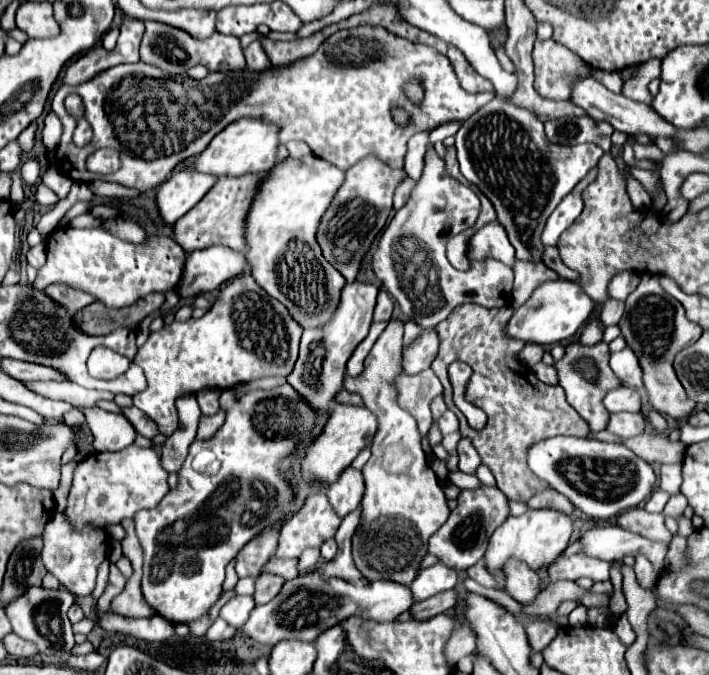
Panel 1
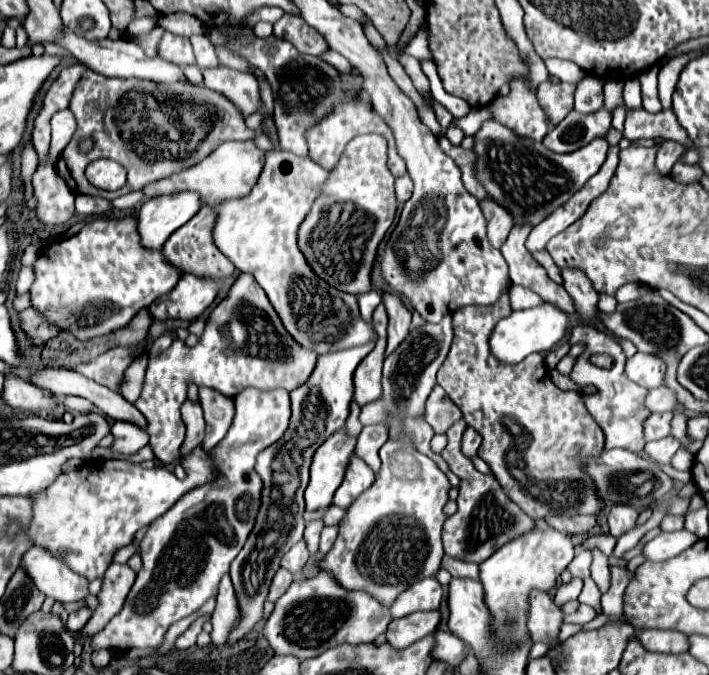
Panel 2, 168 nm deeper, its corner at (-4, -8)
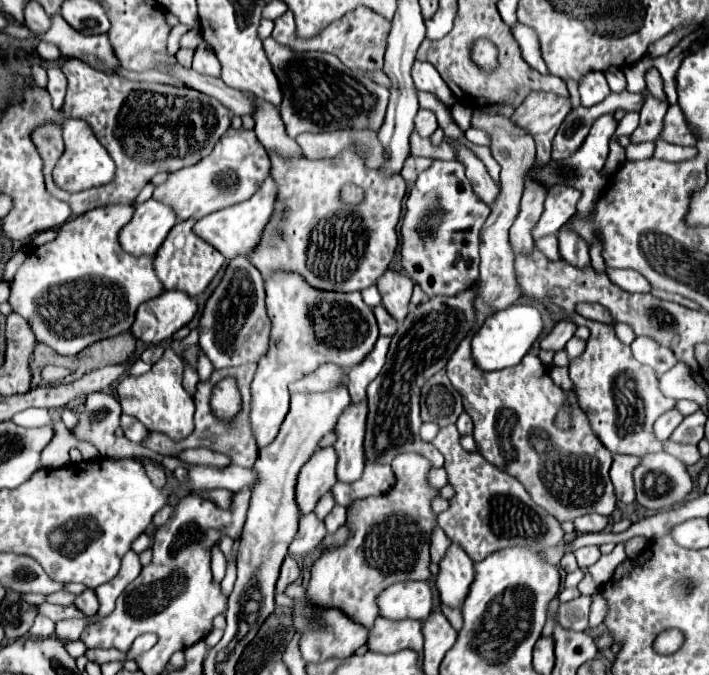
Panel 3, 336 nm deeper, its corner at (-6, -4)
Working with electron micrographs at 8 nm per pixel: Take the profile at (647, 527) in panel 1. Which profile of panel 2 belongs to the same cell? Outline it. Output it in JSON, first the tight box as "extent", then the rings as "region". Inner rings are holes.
{"extent":[608,506,638,538],"region":[[[614,506],[608,514],[608,526],[610,526],[610,534],[614,538],[620,538],[622,534],[638,526],[638,512],[632,506]]]}

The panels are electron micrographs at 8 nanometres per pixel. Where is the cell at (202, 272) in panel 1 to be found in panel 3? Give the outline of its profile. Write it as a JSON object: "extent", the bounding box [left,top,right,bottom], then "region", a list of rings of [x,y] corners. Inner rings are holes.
{"extent":[130,290,196,344],"region":[[[168,290],[138,308],[138,316],[130,332],[144,344],[160,344],[168,340],[176,330],[186,326],[194,314],[196,302],[188,294]]]}

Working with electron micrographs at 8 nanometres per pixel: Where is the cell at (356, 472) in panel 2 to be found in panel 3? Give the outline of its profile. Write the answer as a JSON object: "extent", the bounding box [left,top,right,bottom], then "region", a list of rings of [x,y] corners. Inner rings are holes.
{"extent":[332,400,366,482],"region":[[[366,400],[352,402],[346,406],[346,412],[338,418],[334,426],[336,442],[332,448],[336,450],[336,478],[340,482],[356,482],[364,472],[364,430],[366,430]]]}

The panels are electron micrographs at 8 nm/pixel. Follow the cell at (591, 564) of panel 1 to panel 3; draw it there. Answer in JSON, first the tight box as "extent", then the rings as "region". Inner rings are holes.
{"extent":[574,546,600,566],"region":[[[584,546],[584,548],[578,548],[574,554],[576,554],[580,566],[592,566],[600,558],[600,548],[598,546]]]}

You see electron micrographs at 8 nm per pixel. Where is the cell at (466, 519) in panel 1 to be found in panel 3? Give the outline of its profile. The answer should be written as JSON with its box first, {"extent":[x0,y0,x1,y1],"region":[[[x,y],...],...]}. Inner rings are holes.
{"extent":[432,424,566,562],"region":[[[454,424],[442,428],[432,440],[444,456],[448,484],[454,488],[448,510],[438,514],[438,526],[446,532],[446,536],[460,544],[474,562],[484,560],[496,550],[512,546],[534,548],[534,552],[558,546],[566,536],[560,522],[554,516],[548,518],[548,512],[538,504],[532,506],[530,494],[518,480],[490,464],[480,452],[466,452],[458,440],[460,434]]]}

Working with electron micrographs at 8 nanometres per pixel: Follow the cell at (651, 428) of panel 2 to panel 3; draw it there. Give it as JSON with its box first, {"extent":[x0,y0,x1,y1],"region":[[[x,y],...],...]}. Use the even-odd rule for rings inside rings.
{"extent":[654,408,684,440],"region":[[[672,408],[668,412],[664,412],[656,422],[654,422],[654,434],[658,436],[658,440],[668,440],[670,434],[676,430],[676,426],[680,424],[680,420],[684,420],[684,416],[680,414],[680,410]]]}

